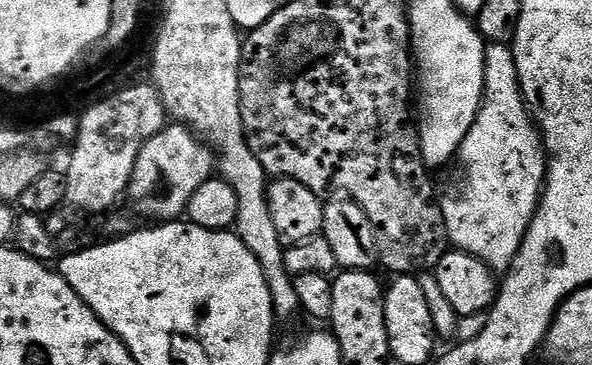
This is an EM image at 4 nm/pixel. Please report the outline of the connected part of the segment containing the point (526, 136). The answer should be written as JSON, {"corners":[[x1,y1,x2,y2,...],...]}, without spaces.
{"corners":[[487,44,483,71,483,101,457,157,457,164,463,167,463,177,460,178,459,185,441,200,448,241,458,251,467,252,485,262,492,272,506,273,515,261,515,255,525,238,528,226,531,225,531,219,539,208,539,198,543,195,547,175,547,162,543,137,531,118,523,92,519,88,514,55,509,54,506,44]]}

